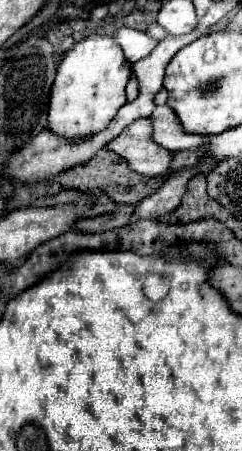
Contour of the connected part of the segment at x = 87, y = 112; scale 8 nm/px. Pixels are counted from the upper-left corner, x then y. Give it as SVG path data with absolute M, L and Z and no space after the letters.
M91 34L85 40L73 44L71 50L67 50L61 56L61 62L57 66L55 82L49 92L49 110L47 110L47 130L55 136L67 138L67 140L83 140L89 138L101 130L105 130L111 122L111 118L117 114L117 110L127 102L125 100L125 86L131 78L131 64L125 60L123 50L119 44L115 44L109 36Z

